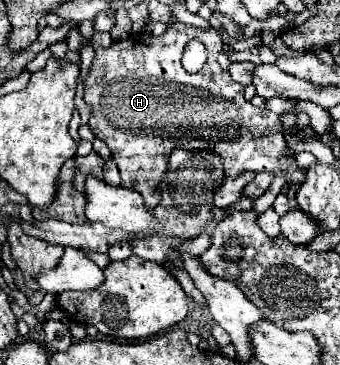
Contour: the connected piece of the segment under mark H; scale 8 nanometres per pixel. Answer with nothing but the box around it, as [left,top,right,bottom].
[84,22,306,210]

